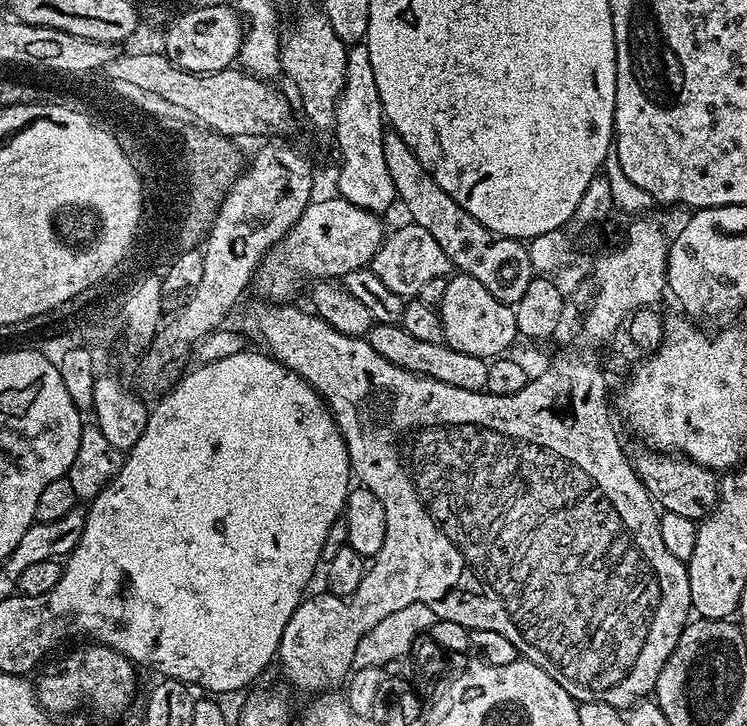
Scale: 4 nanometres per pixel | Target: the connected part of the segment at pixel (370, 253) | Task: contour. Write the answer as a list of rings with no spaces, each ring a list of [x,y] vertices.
[[[329,195],[329,200],[313,199],[312,203],[302,210],[302,216],[290,226],[284,237],[275,244],[268,255],[260,262],[254,277],[254,292],[268,302],[288,302],[292,295],[300,288],[303,280],[319,281],[321,278],[343,278],[350,274],[350,270],[367,268],[372,263],[374,254],[380,249],[380,243],[385,238],[386,227],[379,215],[375,212],[367,212],[350,202],[346,202],[341,196]]]

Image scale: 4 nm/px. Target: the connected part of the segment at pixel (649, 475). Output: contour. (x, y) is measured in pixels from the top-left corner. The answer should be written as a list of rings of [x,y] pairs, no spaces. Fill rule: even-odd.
[[[647,446],[641,449],[641,452],[634,456],[636,473],[663,511],[682,514],[697,522],[713,512],[720,501],[720,480],[713,469],[704,468],[679,454],[657,452]]]

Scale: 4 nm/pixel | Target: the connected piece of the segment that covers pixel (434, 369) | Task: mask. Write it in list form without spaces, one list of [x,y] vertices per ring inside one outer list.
[[[373,323],[366,339],[370,346],[374,346],[374,350],[378,350],[378,354],[382,354],[400,368],[411,368],[417,374],[432,376],[435,380],[441,380],[450,386],[475,392],[484,390],[487,386],[486,374],[489,361],[474,354],[462,354],[462,350],[449,348],[445,343],[422,342],[419,338],[414,338],[414,334],[410,334],[400,324]]]

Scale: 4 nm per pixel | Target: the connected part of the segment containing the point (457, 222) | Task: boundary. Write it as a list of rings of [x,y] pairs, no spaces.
[[[391,130],[385,131],[382,138],[382,155],[386,158],[386,166],[390,169],[390,178],[394,178],[394,190],[396,191],[399,203],[404,203],[404,208],[408,211],[407,219],[411,223],[422,226],[422,230],[427,230],[434,237],[434,242],[442,246],[446,258],[451,262],[453,269],[457,273],[478,278],[494,298],[498,298],[504,304],[516,305],[526,294],[526,286],[534,279],[530,254],[527,243],[523,240],[515,240],[509,236],[499,236],[497,232],[492,232],[478,218],[466,214],[458,202],[418,162],[414,150],[402,142],[398,133]]]

